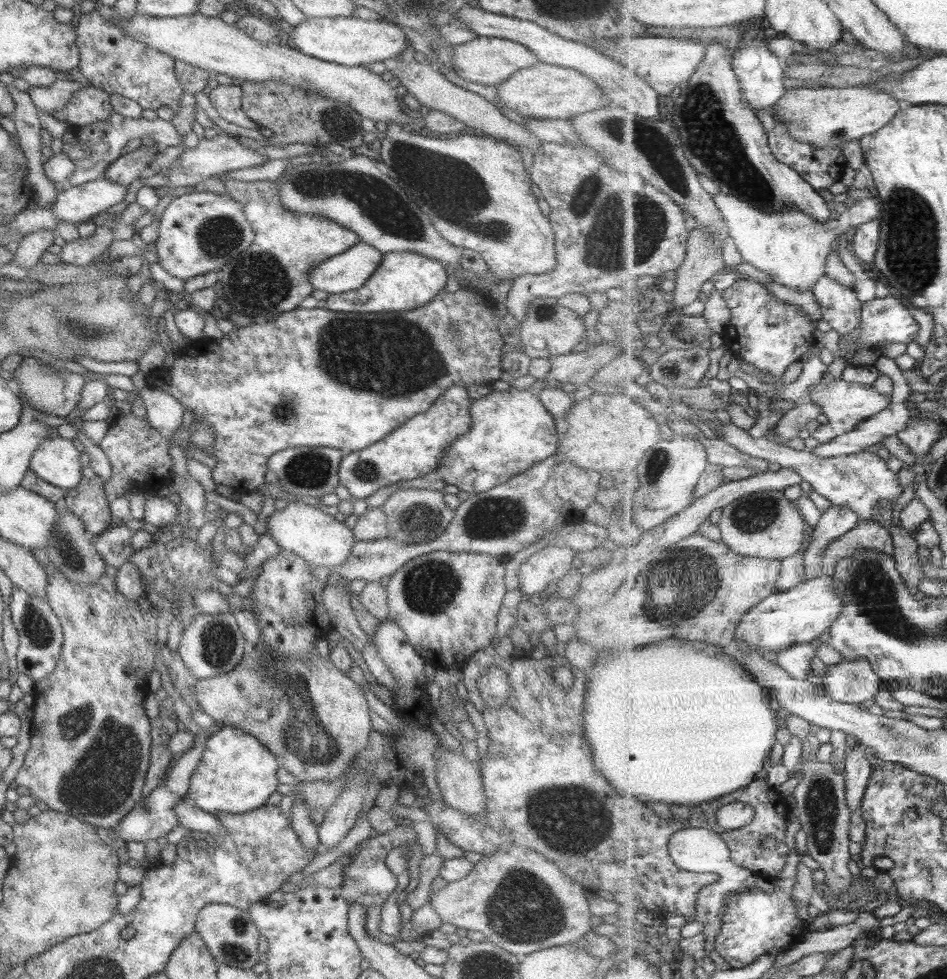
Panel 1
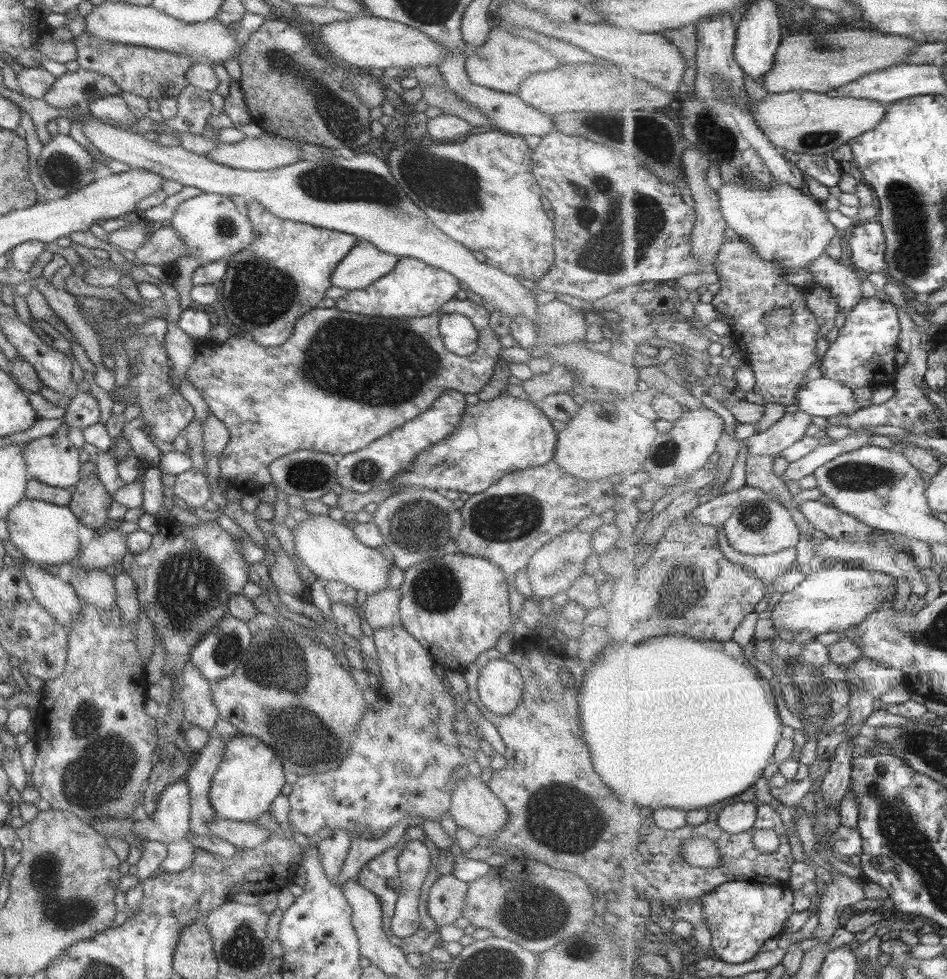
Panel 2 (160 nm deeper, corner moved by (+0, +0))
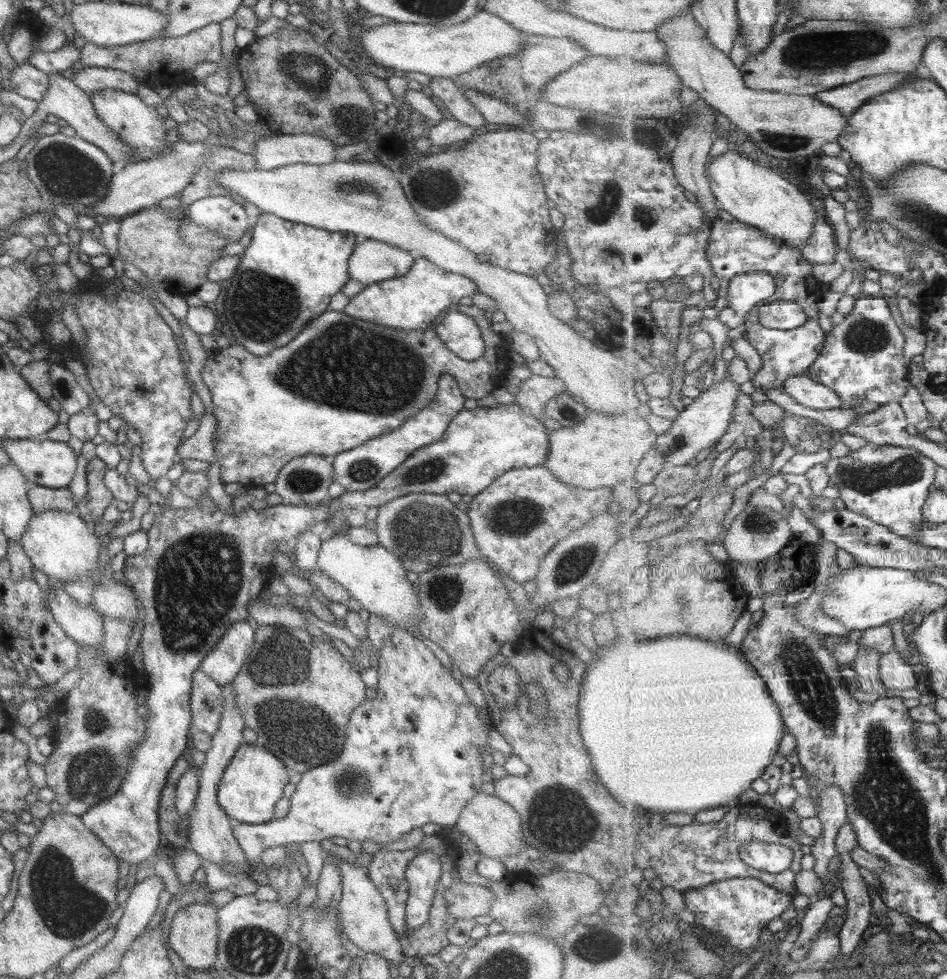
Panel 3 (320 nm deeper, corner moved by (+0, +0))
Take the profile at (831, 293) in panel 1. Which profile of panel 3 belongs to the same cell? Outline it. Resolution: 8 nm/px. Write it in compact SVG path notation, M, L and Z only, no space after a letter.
M817 214L817 224L811 238L801 246L805 260L816 264L835 264L835 254L839 251L836 232L823 214Z

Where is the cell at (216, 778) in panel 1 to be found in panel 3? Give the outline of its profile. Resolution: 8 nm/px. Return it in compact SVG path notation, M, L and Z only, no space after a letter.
M242 745L235 750L225 767L216 790L216 801L229 818L240 823L262 826L273 820L274 804L281 798L282 790L289 784L290 771L272 753L263 747Z

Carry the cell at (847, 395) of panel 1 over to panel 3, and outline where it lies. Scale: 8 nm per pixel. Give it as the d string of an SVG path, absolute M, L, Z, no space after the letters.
M794 376L784 382L784 390L797 402L815 410L838 409L842 400L835 390L815 382L810 376Z

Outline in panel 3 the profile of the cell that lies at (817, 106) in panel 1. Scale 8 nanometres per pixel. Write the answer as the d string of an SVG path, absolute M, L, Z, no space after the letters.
M691 12L673 16L656 31L666 44L669 64L684 80L684 86L696 91L700 98L725 115L756 145L767 154L791 159L797 156L821 156L821 146L835 142L847 128L850 116L845 116L832 106L814 96L785 94L749 88L744 76L729 55L719 50L708 37L702 24Z

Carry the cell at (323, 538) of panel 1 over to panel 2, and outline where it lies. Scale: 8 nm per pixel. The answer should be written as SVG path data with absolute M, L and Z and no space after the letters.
M312 515L296 522L291 532L297 557L320 582L334 580L366 596L388 588L387 571L392 566L389 557L384 557L378 548L361 544L352 533L350 525L342 525L331 520L328 515Z

